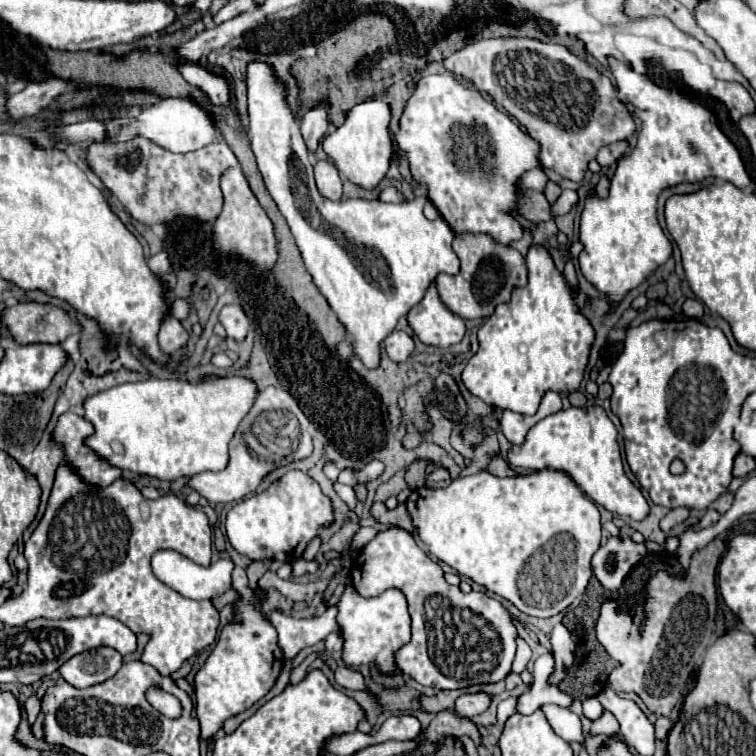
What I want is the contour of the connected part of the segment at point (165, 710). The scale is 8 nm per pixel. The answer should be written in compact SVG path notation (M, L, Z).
M152 686L146 692L146 700L152 704L152 708L156 708L166 718L180 718L182 716L180 700L176 700L176 696L164 692L160 686Z

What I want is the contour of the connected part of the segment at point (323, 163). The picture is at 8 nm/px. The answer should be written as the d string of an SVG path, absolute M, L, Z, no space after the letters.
M318 160L314 164L314 176L316 176L316 186L320 194L328 200L340 200L342 196L342 180L338 176L338 170L332 162L328 160Z

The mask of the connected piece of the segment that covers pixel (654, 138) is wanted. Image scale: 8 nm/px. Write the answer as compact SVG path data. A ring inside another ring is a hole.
M608 58L608 62L616 78L618 94L624 96L622 102L632 106L632 112L642 118L642 130L634 152L618 162L618 170L610 184L610 196L606 200L594 196L586 200L580 220L584 250L578 260L584 278L616 304L672 256L672 244L658 222L658 196L666 188L680 182L720 178L746 190L750 186L750 176L736 146L702 104L678 90L654 84L646 74L634 72L626 62L614 58Z

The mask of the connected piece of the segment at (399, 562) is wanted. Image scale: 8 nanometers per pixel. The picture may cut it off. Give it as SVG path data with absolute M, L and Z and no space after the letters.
M402 528L382 530L368 542L354 564L354 588L366 596L380 596L388 588L404 592L412 616L412 640L398 650L396 662L404 674L422 686L460 690L472 684L506 680L516 654L516 626L510 612L484 592L462 594L444 580L444 572Z

